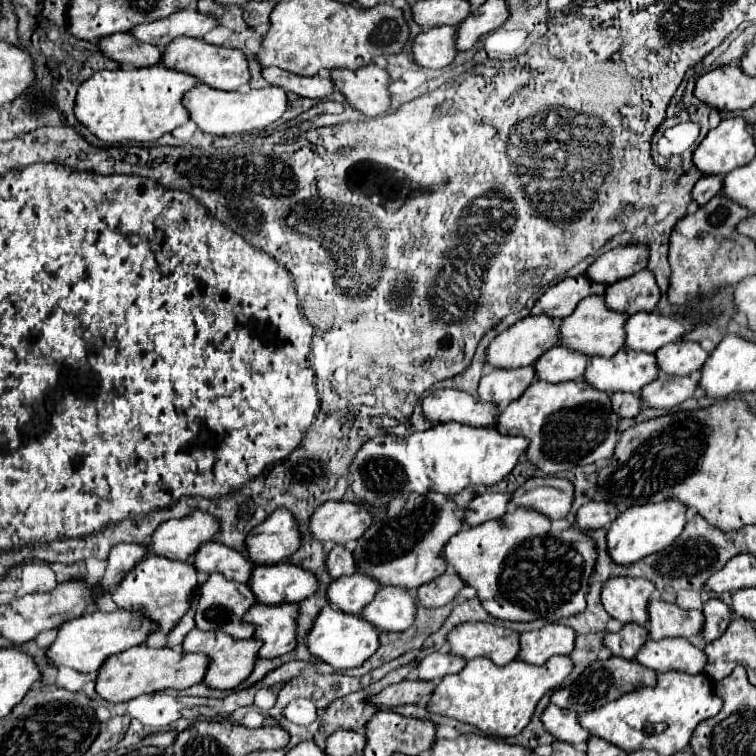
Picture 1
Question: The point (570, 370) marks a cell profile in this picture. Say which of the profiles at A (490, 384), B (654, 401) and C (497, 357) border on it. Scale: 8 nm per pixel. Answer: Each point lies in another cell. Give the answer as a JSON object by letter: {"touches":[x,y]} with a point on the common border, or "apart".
{"A":{"touches":[534,371]},"B":"apart","C":{"touches":[543,352]}}

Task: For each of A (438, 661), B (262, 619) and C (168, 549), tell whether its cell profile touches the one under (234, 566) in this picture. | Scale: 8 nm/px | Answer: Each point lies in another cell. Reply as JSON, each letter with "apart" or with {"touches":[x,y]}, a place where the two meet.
{"A":"apart","B":"apart","C":{"touches":[197,549]}}

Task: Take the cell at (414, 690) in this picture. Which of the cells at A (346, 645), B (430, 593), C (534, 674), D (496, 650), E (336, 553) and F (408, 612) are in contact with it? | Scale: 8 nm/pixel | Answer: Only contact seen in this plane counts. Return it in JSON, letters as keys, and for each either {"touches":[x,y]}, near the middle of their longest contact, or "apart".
{"A":"apart","B":"apart","C":{"touches":[433,691]},"D":"apart","E":"apart","F":"apart"}

